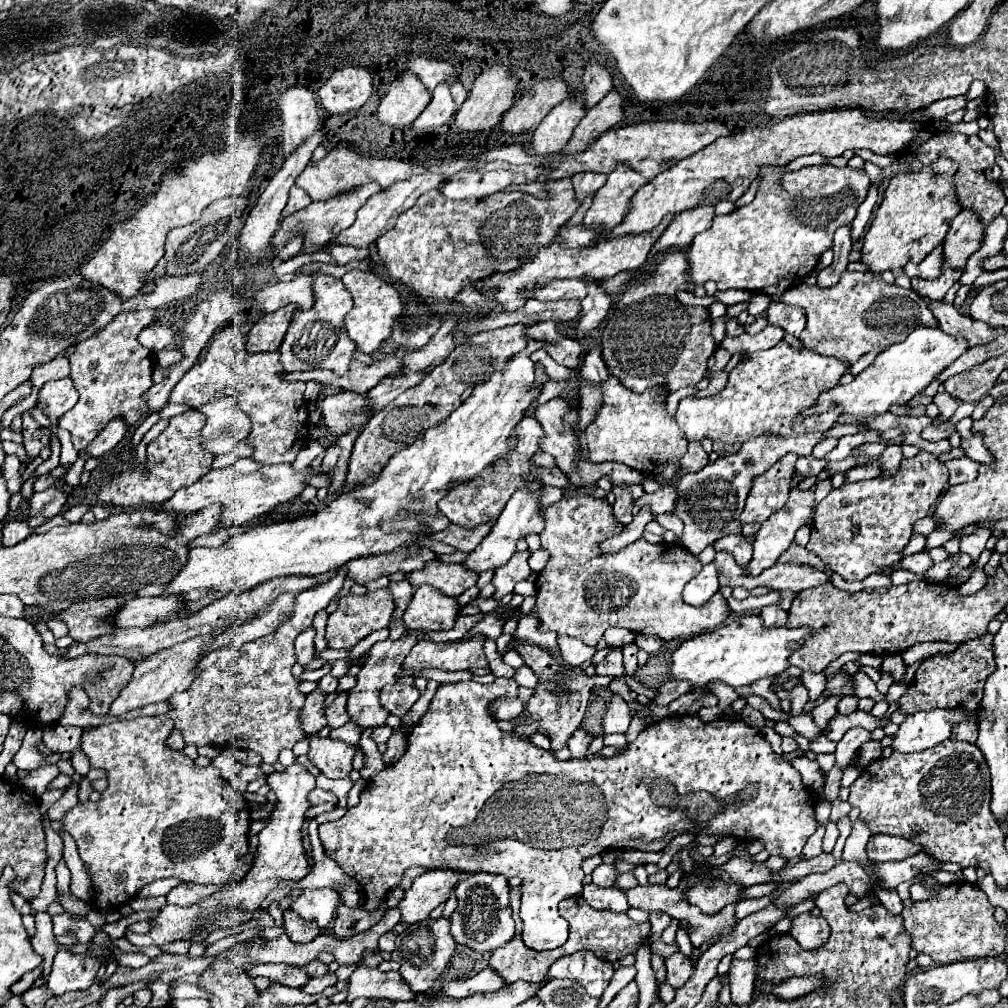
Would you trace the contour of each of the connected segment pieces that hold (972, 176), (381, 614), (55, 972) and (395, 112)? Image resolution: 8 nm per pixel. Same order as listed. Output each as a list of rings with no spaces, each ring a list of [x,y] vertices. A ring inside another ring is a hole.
[[[944,131],[944,133],[934,135],[930,141],[926,141],[924,145],[920,145],[920,149],[916,153],[916,157],[924,165],[932,165],[940,157],[948,157],[948,159],[952,159],[952,161],[958,163],[958,171],[954,175],[954,187],[956,187],[958,203],[960,203],[962,209],[976,211],[980,215],[980,221],[984,225],[990,225],[1000,215],[1002,207],[1006,205],[1006,197],[1004,197],[1002,189],[992,179],[994,155],[996,155],[994,149],[990,149],[988,145],[984,145],[978,135],[964,135],[964,133],[952,133],[952,131]]]
[[[380,589],[380,591],[374,591],[374,593],[366,593],[366,595],[346,595],[346,597],[342,597],[340,603],[338,603],[338,609],[328,617],[328,625],[326,625],[328,647],[348,649],[348,647],[356,645],[368,633],[382,629],[382,627],[388,627],[392,611],[394,611],[394,603],[392,603],[392,595],[390,595],[388,589]]]
[[[58,951],[46,985],[56,997],[80,987],[90,987],[96,981],[100,965],[102,961],[94,955],[72,955],[68,951]]]
[[[406,71],[404,77],[392,81],[386,97],[378,105],[378,121],[394,129],[404,129],[426,109],[432,95],[420,79]]]

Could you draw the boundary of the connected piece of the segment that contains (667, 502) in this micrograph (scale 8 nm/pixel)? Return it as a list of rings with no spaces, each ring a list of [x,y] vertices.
[[[664,487],[664,489],[658,489],[656,493],[644,493],[640,499],[634,501],[636,507],[646,507],[650,511],[654,511],[654,515],[660,515],[660,513],[666,513],[666,511],[672,511],[674,509],[674,501],[676,501],[676,491],[672,487]]]

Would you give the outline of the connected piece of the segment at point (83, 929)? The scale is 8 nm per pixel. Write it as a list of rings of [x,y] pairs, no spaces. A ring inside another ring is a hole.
[[[60,913],[52,917],[54,935],[66,935],[78,939],[78,943],[90,943],[96,935],[96,927],[86,917],[76,917],[72,913]]]

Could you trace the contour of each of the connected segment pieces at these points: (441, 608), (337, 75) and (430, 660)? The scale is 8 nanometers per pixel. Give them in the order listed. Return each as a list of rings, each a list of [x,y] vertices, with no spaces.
[[[428,585],[416,589],[402,621],[410,629],[420,631],[442,631],[452,629],[460,613],[456,599],[442,595],[438,589]]]
[[[346,67],[332,73],[320,87],[320,105],[332,115],[346,115],[358,111],[372,95],[372,75],[362,67]]]
[[[484,635],[462,641],[418,641],[408,657],[402,663],[404,671],[422,671],[422,669],[442,669],[442,671],[460,671],[474,667],[488,667],[484,655]]]

